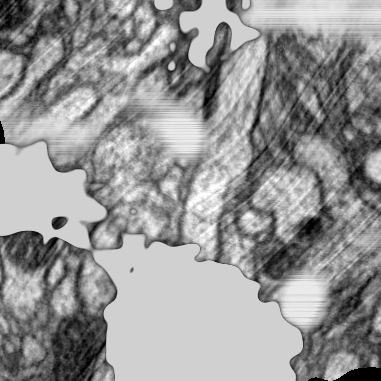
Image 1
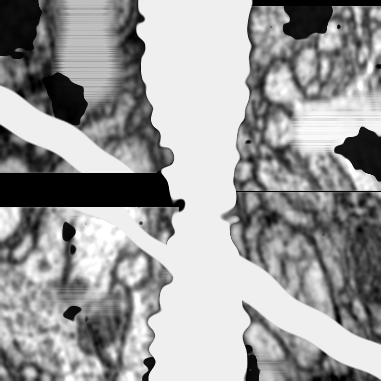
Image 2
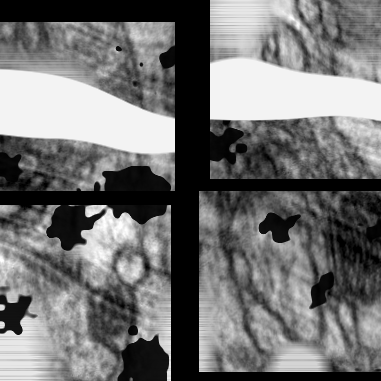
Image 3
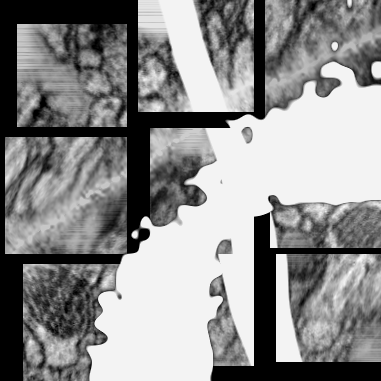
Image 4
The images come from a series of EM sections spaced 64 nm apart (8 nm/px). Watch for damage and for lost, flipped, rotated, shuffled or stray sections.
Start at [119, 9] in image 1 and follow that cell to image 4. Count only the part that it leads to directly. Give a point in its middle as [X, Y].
[96, 84]

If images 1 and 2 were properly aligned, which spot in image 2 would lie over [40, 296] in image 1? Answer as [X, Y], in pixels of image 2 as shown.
[376, 332]

